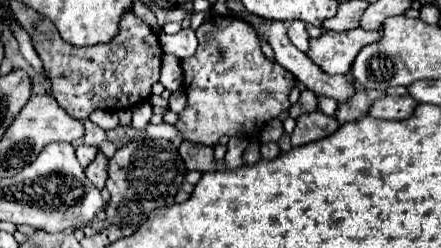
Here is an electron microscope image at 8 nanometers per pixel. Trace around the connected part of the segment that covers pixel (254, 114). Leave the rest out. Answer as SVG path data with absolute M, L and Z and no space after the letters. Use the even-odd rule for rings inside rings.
M234 16L208 20L198 28L198 42L196 54L180 62L188 104L180 112L176 128L186 140L216 146L222 136L248 134L290 108L288 96L298 80L276 60L264 56L250 24Z

